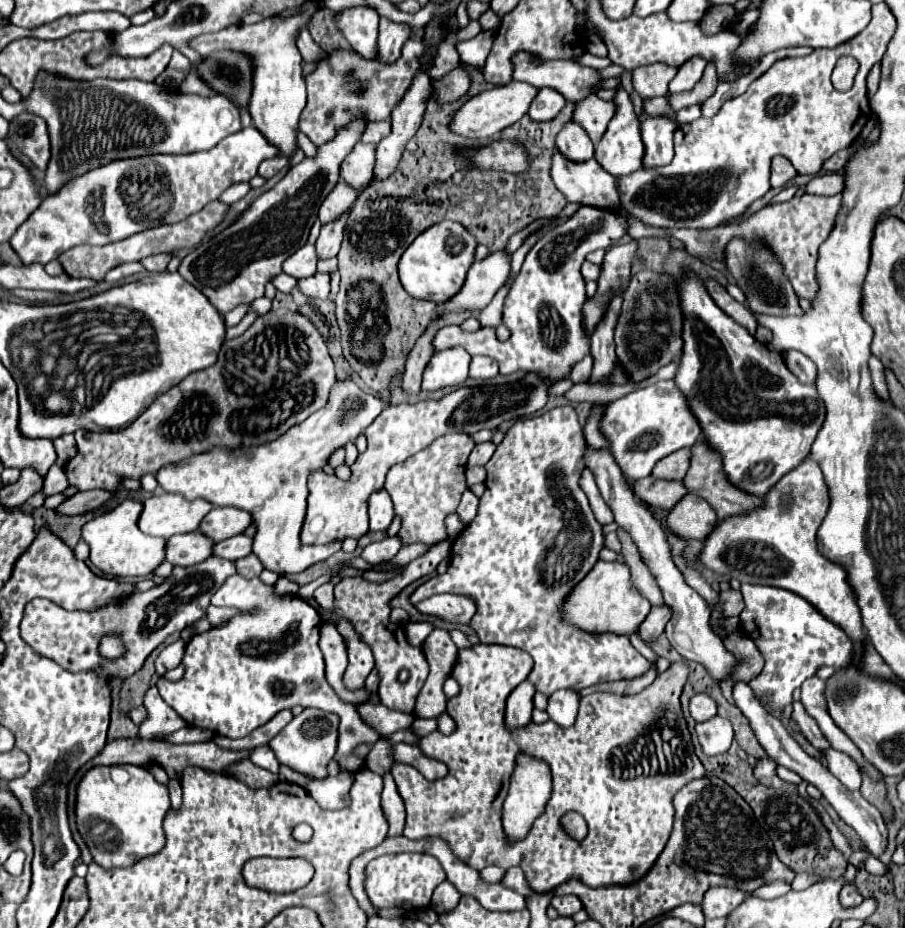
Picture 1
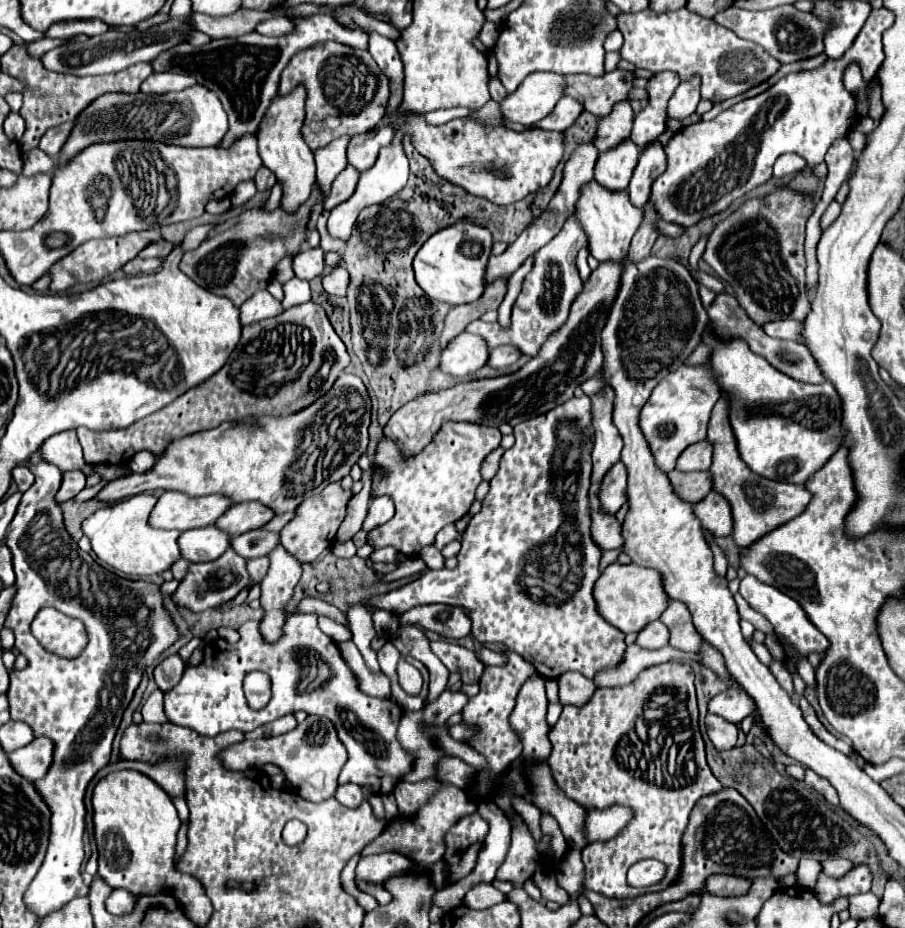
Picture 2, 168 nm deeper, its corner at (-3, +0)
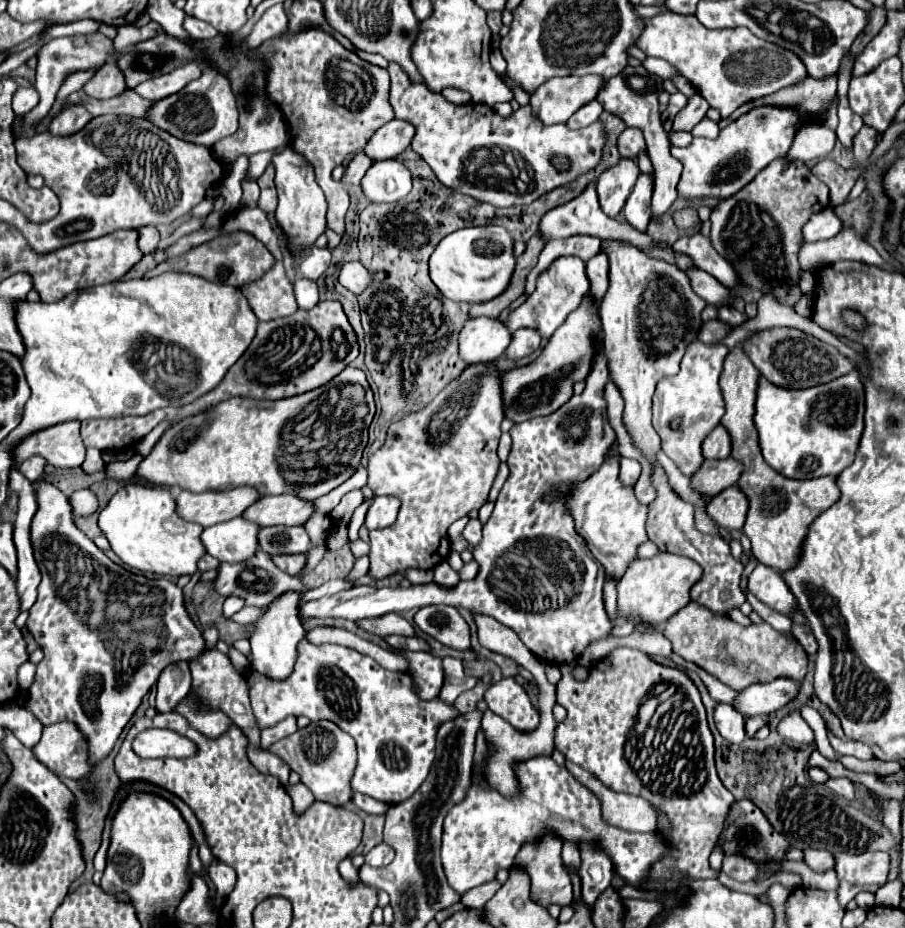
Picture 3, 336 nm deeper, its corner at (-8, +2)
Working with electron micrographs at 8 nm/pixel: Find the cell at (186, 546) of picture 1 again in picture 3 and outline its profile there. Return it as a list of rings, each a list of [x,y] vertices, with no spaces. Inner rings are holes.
[[[235,517],[227,523],[217,523],[203,531],[203,543],[207,553],[225,563],[241,563],[247,561],[259,549],[259,531],[261,527]]]

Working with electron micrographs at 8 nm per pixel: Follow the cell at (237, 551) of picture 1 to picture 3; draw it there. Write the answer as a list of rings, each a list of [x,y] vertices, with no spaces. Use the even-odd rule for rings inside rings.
[[[263,527],[259,531],[259,545],[271,555],[307,553],[311,539],[305,527]]]

